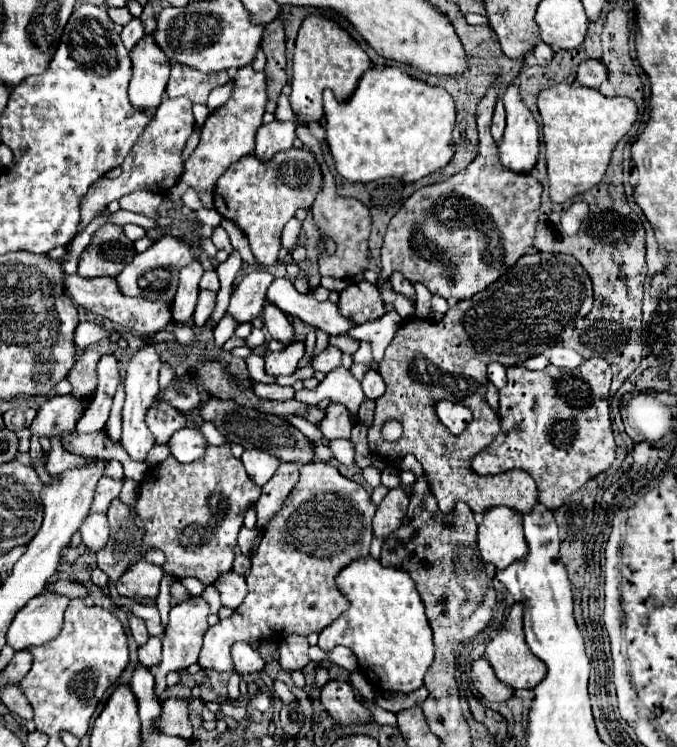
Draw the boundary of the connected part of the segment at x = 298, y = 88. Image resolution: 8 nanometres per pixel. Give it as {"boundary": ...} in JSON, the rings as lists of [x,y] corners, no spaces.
{"boundary":[[[308,15],[298,31],[294,49],[294,73],[292,73],[292,95],[290,103],[300,121],[320,121],[322,111],[322,91],[330,87],[340,101],[348,99],[356,87],[356,81],[370,67],[370,57],[360,47],[352,35],[340,27],[334,19],[322,15]]]}

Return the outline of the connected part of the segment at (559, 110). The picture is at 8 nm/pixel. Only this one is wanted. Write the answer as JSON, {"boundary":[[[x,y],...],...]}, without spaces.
{"boundary":[[[560,83],[544,89],[538,95],[538,109],[542,117],[550,197],[554,203],[566,203],[602,181],[614,147],[638,117],[638,107],[630,97],[604,97],[600,91],[578,83]]]}

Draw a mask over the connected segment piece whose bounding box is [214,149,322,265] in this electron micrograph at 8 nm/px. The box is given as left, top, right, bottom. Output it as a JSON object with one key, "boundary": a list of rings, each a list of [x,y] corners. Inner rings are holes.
{"boundary":[[[288,149],[272,161],[258,161],[254,155],[232,163],[218,179],[214,191],[214,207],[222,217],[234,221],[250,241],[250,249],[258,263],[274,265],[280,251],[282,227],[298,209],[310,209],[322,189],[322,169],[316,157],[306,149]]]}

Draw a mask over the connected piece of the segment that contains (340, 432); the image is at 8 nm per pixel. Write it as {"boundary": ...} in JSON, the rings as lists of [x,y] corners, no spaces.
{"boundary":[[[330,403],[326,407],[326,417],[320,423],[320,431],[324,433],[324,437],[328,441],[332,439],[350,439],[350,419],[348,419],[348,411],[344,405],[340,403]]]}

